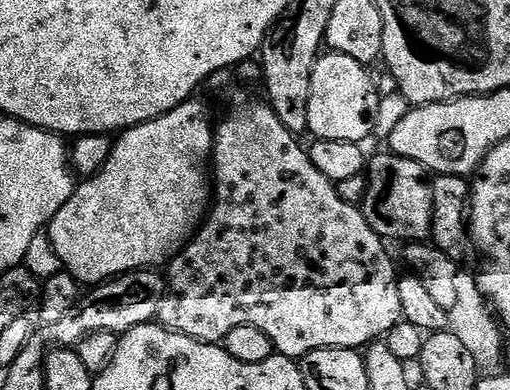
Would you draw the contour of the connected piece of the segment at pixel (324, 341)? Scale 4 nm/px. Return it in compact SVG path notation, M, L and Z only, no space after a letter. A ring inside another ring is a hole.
M269 102L242 103L234 107L226 115L223 123L217 124L214 132L214 154L212 156L212 206L201 227L194 233L193 239L169 260L170 272L165 272L166 295L160 301L157 322L162 326L184 333L201 343L221 344L232 333L232 329L240 325L256 325L256 329L264 329L272 341L275 352L287 359L301 361L310 351L319 351L325 347L348 347L365 349L371 343L377 343L388 334L393 327L403 322L402 290L398 287L400 271L394 268L390 255L386 252L387 244L382 236L368 225L361 206L344 201L338 196L338 188L316 165L312 165L310 152L301 147L299 140L276 117Z

